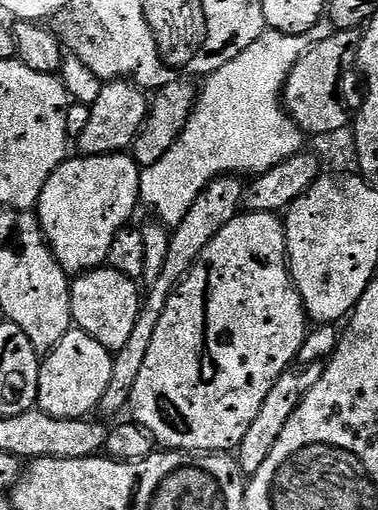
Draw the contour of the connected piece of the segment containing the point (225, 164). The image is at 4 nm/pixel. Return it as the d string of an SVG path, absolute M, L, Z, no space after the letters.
M329 20L316 23L308 32L303 34L285 34L279 30L266 29L256 44L248 44L236 60L224 64L224 68L214 70L211 78L207 80L206 87L200 90L194 105L194 113L178 142L168 150L165 156L156 164L145 167L141 171L140 192L138 197L143 207L151 210L153 217L167 228L179 226L192 204L206 190L210 183L223 176L257 176L267 174L280 163L303 153L302 138L304 131L286 113L284 105L284 91L286 81L296 68L296 64L314 46L324 44L336 33L334 25Z

